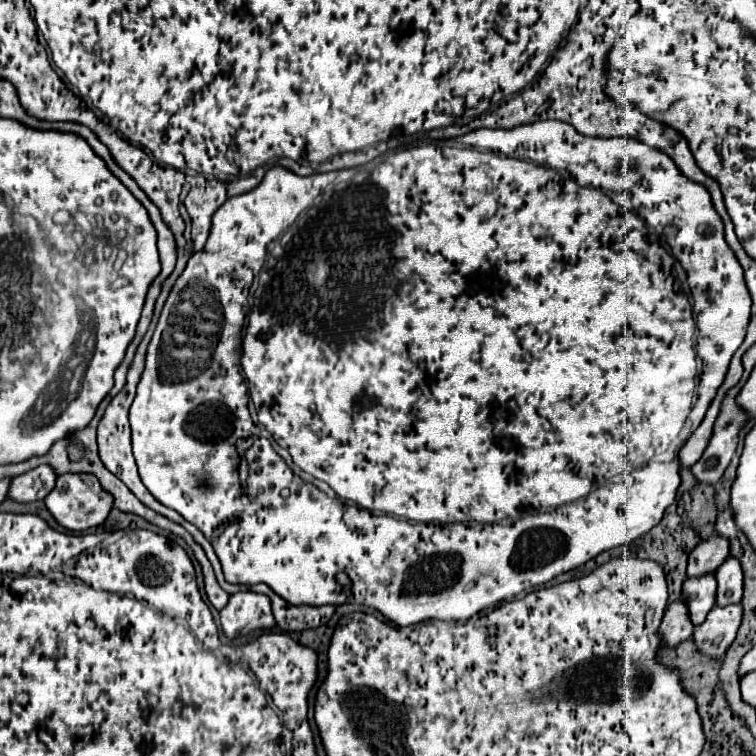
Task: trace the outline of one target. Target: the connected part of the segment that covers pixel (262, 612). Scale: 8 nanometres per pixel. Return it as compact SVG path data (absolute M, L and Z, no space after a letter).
M254 591L232 595L228 605L220 611L220 621L222 631L228 639L236 639L238 635L248 635L262 629L272 629L276 625L270 599Z

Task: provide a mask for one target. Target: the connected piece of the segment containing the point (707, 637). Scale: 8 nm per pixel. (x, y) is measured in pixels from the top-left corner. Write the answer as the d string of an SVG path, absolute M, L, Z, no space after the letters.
M742 605L714 607L710 609L706 621L694 627L694 645L704 657L722 657L722 653L734 641L742 619Z

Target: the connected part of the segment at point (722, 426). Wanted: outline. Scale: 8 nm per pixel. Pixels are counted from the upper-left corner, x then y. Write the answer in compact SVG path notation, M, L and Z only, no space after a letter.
M734 387L726 391L726 395L722 399L720 415L714 421L712 437L710 437L702 457L690 467L690 471L694 473L698 483L714 485L722 477L724 469L728 467L728 463L738 447L738 431L742 429L742 425L746 423L748 417L734 403L736 393L738 393L738 389L734 389Z

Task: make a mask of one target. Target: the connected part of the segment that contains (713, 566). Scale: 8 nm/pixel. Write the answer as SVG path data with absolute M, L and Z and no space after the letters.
M718 535L708 537L698 543L688 557L688 577L700 577L706 573L714 573L730 555L730 543Z

